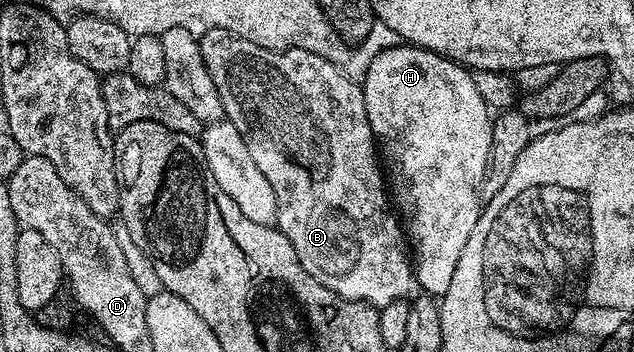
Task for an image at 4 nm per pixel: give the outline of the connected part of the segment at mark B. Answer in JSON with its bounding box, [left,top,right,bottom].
[199,28,413,308]

